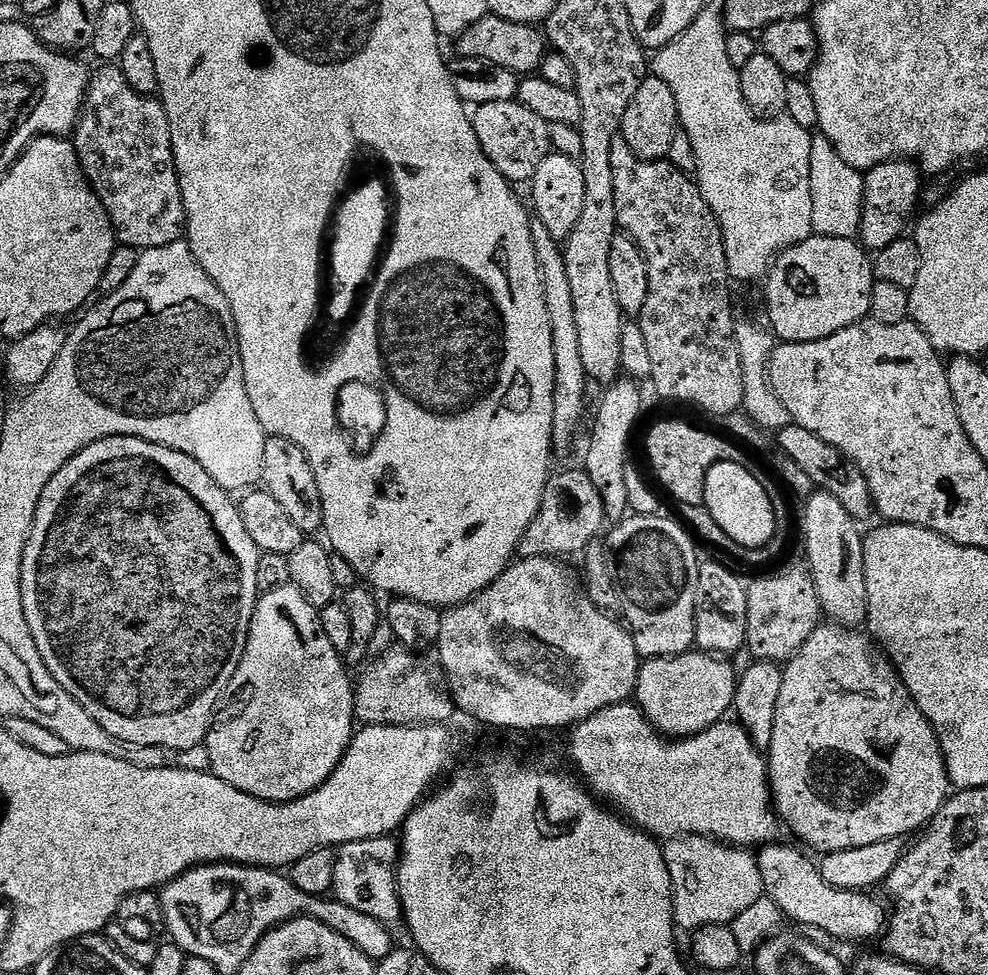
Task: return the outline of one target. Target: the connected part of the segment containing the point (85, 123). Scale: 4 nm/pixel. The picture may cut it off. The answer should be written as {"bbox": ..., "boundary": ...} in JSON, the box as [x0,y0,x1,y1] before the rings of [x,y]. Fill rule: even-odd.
{"bbox":[74,66,185,250],"boundary":[[[100,66],[97,72],[91,73],[84,107],[74,129],[74,143],[84,177],[96,191],[96,197],[110,218],[117,245],[147,250],[170,246],[185,239],[184,199],[172,149],[170,118],[156,96],[138,94],[130,82],[126,82],[126,74],[122,74],[119,66]]]}

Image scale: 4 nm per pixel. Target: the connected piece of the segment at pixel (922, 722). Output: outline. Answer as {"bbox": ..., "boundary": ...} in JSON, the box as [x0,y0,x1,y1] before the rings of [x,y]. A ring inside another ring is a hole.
{"bbox":[766,626,950,854],"boundary":[[[839,626],[816,628],[814,634],[810,634],[810,638],[806,638],[804,645],[787,661],[783,674],[782,694],[778,694],[778,710],[774,720],[774,738],[766,753],[766,763],[772,803],[787,831],[789,828],[802,843],[809,844],[819,854],[827,854],[838,850],[854,850],[858,846],[874,846],[874,842],[886,842],[890,838],[908,838],[908,835],[911,837],[919,833],[935,818],[950,795],[944,751],[940,748],[936,731],[930,726],[926,714],[918,710],[910,690],[906,690],[902,678],[893,668],[892,661],[863,631]]]}

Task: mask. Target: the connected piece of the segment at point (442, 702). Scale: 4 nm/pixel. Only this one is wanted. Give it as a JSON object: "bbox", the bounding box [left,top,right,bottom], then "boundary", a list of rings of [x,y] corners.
{"bbox":[354,648,456,725],"boundary":[[[393,648],[372,663],[354,690],[355,714],[361,725],[446,724],[456,714],[447,676],[435,657],[411,649]]]}

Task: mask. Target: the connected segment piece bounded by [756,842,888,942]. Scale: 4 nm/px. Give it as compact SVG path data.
M784 843L763 845L756 854L765 895L779 906L790 921L827 932L838 940L862 942L876 939L887 925L888 912L883 904L868 892L842 891L822 878L819 865Z

